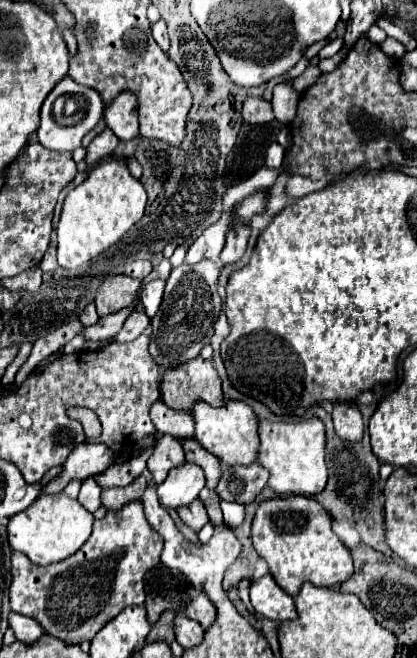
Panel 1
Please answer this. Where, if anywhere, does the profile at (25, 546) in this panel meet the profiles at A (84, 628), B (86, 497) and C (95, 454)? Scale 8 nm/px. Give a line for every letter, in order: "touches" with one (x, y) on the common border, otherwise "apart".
A: touches (62, 559)
B: touches (83, 506)
C: touches (51, 493)

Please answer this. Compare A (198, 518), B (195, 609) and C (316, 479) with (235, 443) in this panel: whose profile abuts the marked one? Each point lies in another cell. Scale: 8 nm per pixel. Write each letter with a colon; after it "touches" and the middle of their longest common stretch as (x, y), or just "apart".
A: apart
B: apart
C: touches (258, 439)

